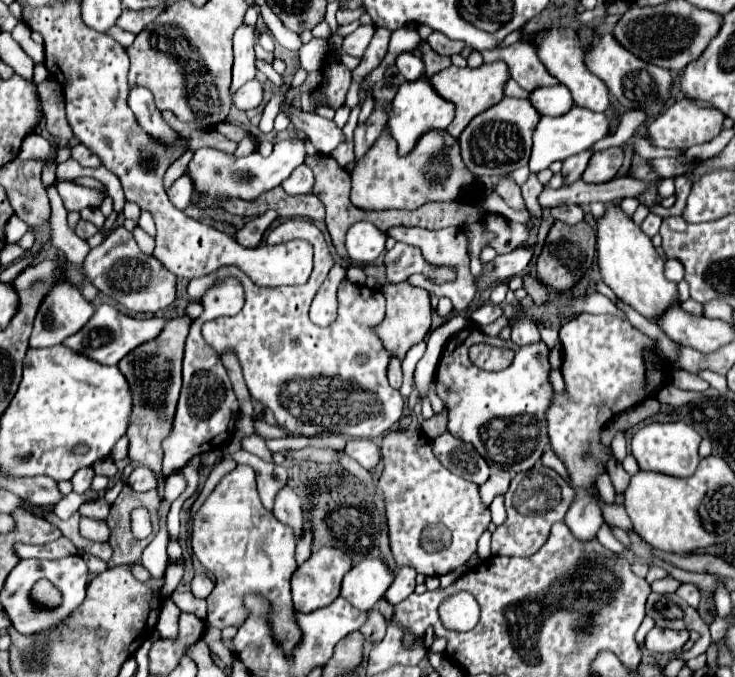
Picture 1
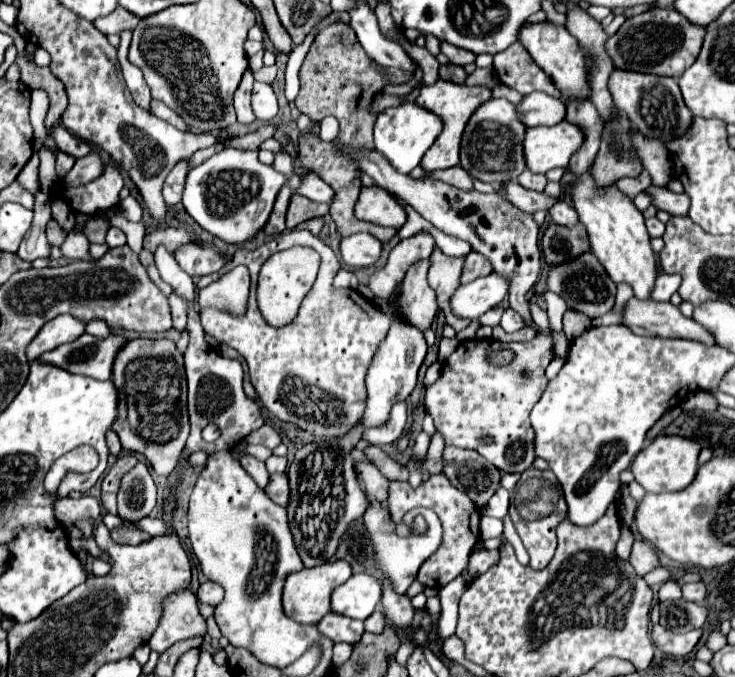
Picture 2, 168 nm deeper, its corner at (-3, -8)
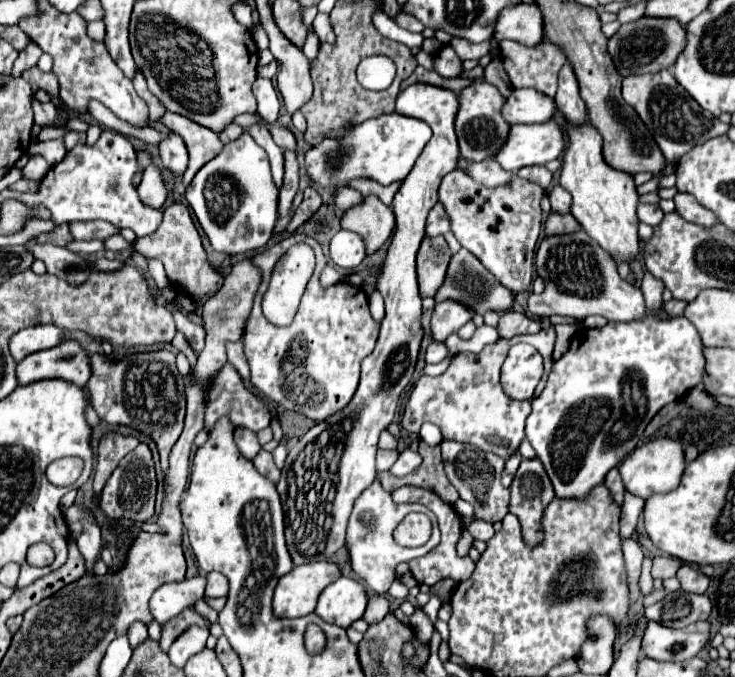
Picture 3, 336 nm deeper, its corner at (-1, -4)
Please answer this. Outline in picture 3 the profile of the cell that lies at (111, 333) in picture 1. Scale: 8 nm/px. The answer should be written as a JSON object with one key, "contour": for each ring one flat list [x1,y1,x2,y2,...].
{"contour":[[74,339,62,341,60,345,38,351,18,363,18,383,26,385,30,381,62,377,76,385,86,385,92,377,90,355]]}

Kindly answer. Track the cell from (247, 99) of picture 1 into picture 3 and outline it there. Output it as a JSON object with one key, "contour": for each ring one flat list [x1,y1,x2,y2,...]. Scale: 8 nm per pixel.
{"contour":[[258,77,254,81,252,91,254,91,254,97,258,101,258,113,260,113,260,117,264,121,268,121,268,123,274,123,276,117,278,117,280,101,278,101,278,93,276,93,272,81]]}

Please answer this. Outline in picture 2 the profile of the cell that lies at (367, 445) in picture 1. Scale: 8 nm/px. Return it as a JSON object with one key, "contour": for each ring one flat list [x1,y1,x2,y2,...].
{"contour":[[368,447,364,453,374,461,374,465,386,475,388,481,408,481,408,467,390,459,380,447]]}

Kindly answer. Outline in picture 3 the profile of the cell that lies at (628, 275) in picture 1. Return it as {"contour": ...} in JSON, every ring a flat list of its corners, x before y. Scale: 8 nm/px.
{"contour":[[566,125,570,143,564,151,562,171,560,171,560,185,572,195,572,215,582,225,582,229,612,253,616,263,630,263,640,253,640,239,638,239,638,193,632,175,624,171,616,171,606,165,602,157,602,137,590,125,572,127]]}

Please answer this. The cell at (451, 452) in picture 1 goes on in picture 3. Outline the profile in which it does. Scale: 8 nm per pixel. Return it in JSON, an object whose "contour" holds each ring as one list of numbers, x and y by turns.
{"contour":[[442,441,440,447,442,447,446,475,460,493,460,499,468,501,474,507,476,519,484,519,492,523,500,521,508,513,508,499,510,499,510,491,500,483,504,471,504,459,494,453,484,453,480,449,456,441]]}

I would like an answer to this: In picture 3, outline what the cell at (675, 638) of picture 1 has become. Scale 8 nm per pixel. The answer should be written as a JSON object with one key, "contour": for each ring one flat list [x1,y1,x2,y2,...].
{"contour":[[648,621,642,637,642,651,656,661,686,661,698,655,708,637,708,621,698,621,686,629,668,629]]}

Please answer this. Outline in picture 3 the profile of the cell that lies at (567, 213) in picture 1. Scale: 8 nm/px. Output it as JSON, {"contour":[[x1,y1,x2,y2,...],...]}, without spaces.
{"contour":[[556,185,554,189,550,189,550,205,554,213,570,213,572,197,560,185]]}

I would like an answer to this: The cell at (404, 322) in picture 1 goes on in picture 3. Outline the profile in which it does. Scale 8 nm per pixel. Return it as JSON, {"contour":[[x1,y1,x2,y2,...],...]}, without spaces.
{"contour":[[444,237,424,239,418,251,418,289,420,297,434,297,436,291,442,287,446,277,448,263,452,253,444,241]]}

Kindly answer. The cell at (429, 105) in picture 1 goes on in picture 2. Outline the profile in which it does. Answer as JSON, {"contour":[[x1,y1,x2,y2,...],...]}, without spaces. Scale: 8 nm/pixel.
{"contour":[[404,103,400,107,386,109,378,115,378,121,374,125,374,145,376,145,376,151,398,173,410,173,414,167,420,165,424,153,440,135,440,129,442,129,440,117,436,117,434,113,428,113,426,109,420,109,414,103]]}

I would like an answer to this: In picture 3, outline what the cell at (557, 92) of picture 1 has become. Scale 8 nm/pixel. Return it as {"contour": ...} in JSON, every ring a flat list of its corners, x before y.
{"contour":[[512,89,502,109,504,119,514,123,546,123,556,115,556,101,534,89]]}

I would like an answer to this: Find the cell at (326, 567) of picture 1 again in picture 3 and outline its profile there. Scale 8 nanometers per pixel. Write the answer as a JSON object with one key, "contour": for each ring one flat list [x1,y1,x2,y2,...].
{"contour":[[314,561,294,567,280,577,274,591,274,615,276,617,302,617,316,609,318,595,326,585,340,577,340,569,330,561]]}

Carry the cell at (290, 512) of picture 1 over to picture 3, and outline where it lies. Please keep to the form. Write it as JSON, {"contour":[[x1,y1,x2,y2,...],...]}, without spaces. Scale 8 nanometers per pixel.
{"contour":[[260,451,260,453,258,453,258,457,254,459,254,467,256,467,268,481,278,483,278,479,280,479,280,469,274,465,274,459,272,459,272,455,270,455,268,451]]}

